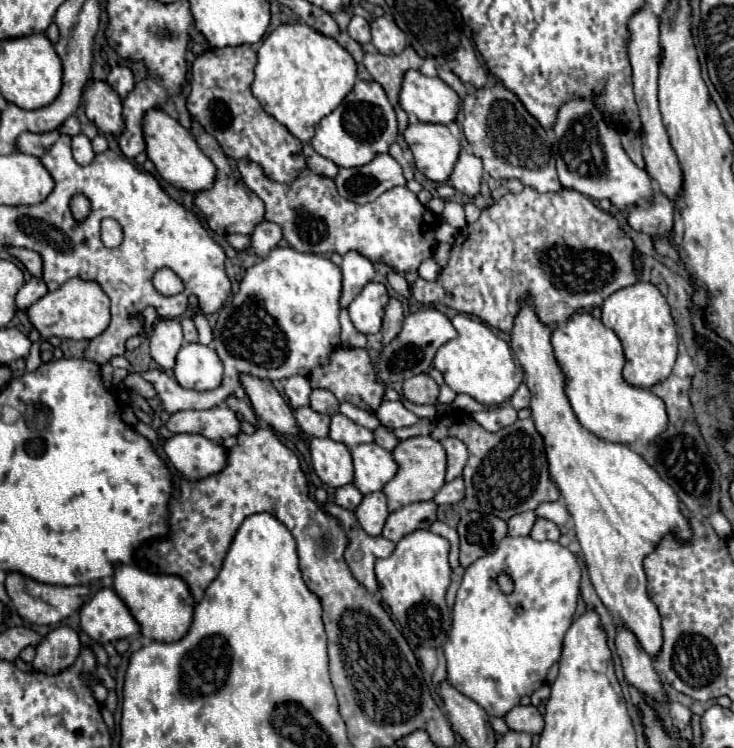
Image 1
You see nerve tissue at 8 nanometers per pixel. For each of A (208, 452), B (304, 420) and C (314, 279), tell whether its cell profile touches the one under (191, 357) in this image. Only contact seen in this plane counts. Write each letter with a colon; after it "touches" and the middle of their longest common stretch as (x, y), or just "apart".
A: apart
B: apart
C: touches (204, 390)

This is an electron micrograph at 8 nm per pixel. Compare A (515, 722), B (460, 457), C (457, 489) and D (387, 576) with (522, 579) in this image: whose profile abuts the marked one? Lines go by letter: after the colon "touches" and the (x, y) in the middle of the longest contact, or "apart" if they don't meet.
A: touches (511, 709)
B: apart
C: apart
D: touches (449, 629)

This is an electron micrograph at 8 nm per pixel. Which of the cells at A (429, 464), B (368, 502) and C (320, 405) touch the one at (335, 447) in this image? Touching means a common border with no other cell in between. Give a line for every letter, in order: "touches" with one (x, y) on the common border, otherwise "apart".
A: apart
B: apart
C: apart

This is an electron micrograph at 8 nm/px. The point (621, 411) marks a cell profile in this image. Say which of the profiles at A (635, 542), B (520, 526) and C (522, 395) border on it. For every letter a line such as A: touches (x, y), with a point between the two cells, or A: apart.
A: touches (571, 405)
B: apart
C: apart

